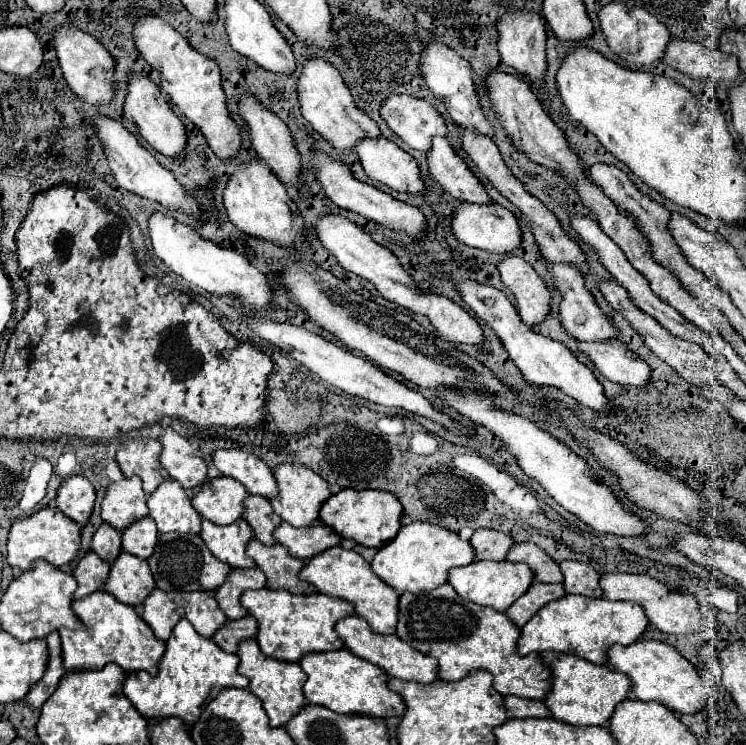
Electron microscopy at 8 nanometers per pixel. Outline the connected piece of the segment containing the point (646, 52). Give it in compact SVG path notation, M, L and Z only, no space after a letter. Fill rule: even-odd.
M608 3L598 11L602 33L606 35L608 47L626 63L630 65L650 65L662 59L662 51L666 49L666 41L670 39L668 29L646 9L642 7L628 7L626 3Z

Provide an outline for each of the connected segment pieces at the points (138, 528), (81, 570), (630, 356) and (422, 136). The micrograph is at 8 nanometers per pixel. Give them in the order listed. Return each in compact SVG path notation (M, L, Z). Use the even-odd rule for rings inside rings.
M142 517L122 531L122 549L136 557L148 559L156 545L156 537L156 523L150 517Z
M88 551L74 567L74 579L78 581L78 589L74 591L74 599L82 599L88 593L102 589L102 579L108 575L110 565L102 561L94 551Z
M618 339L578 341L578 349L612 383L646 385L650 379L650 367Z
M390 95L380 107L388 127L412 149L428 151L434 135L446 135L446 123L432 105L410 95Z

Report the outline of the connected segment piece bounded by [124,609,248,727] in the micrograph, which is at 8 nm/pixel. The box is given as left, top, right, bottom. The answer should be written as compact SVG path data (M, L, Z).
M180 609L180 621L174 625L170 639L166 641L166 651L158 663L158 673L148 675L144 671L126 673L124 679L124 695L132 701L132 705L148 719L174 715L180 717L188 727L196 717L200 717L202 705L206 705L208 697L212 697L212 689L220 691L224 687L246 687L248 679L236 673L238 657L222 651L212 639L202 637L194 631L194 627L184 619L184 611Z

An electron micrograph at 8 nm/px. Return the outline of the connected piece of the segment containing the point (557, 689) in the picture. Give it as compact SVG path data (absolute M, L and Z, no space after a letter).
M542 651L540 659L552 673L552 687L546 693L544 703L552 719L556 721L572 725L602 725L610 719L616 703L628 699L630 693L628 677L606 665L594 665L580 657L556 651Z

